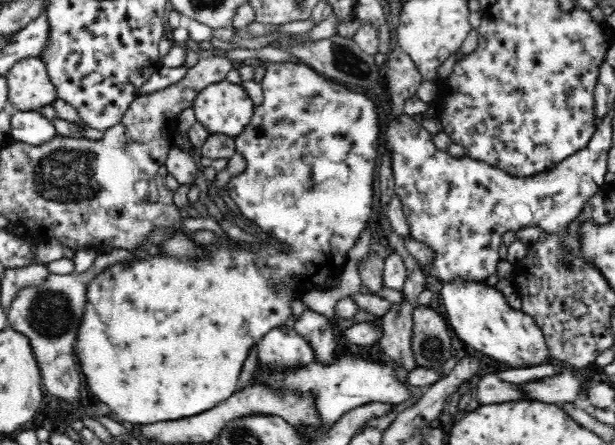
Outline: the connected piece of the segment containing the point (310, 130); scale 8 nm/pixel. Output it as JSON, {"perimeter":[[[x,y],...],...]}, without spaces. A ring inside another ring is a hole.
{"perimeter":[[[291,60],[291,61],[288,61],[288,62],[275,62],[275,63],[273,63],[273,64],[270,64],[270,65],[267,65],[267,66],[266,66],[266,67],[265,67],[265,73],[263,73],[263,79],[262,79],[262,83],[261,83],[261,85],[262,85],[262,91],[263,91],[263,93],[264,93],[264,103],[263,103],[263,105],[261,105],[261,106],[260,106],[260,107],[256,107],[256,108],[255,108],[255,112],[254,112],[254,115],[253,115],[253,118],[252,118],[252,121],[251,121],[251,124],[250,124],[250,125],[249,125],[249,126],[248,126],[248,127],[247,127],[247,128],[246,128],[246,131],[243,131],[243,133],[241,133],[241,134],[240,134],[240,135],[239,135],[239,136],[238,136],[238,137],[237,137],[237,138],[235,138],[235,142],[236,142],[236,147],[237,147],[237,152],[238,152],[238,153],[239,153],[239,154],[241,154],[241,155],[242,155],[242,156],[243,156],[243,157],[244,157],[244,158],[245,158],[245,159],[246,159],[246,160],[247,160],[247,168],[246,168],[246,169],[245,169],[245,171],[243,171],[243,173],[239,173],[239,175],[235,175],[235,176],[234,176],[234,177],[231,177],[231,180],[230,180],[230,181],[229,181],[229,183],[228,183],[228,184],[227,184],[227,185],[226,185],[226,186],[225,186],[225,187],[224,187],[224,190],[223,190],[223,193],[222,193],[222,194],[223,194],[223,195],[224,195],[224,196],[225,196],[225,197],[226,197],[226,200],[227,200],[227,201],[228,201],[228,202],[229,202],[229,204],[230,204],[230,205],[231,205],[231,206],[232,206],[232,207],[233,207],[233,208],[234,208],[234,209],[235,209],[235,210],[236,210],[236,212],[238,212],[238,213],[239,213],[239,214],[241,214],[241,215],[242,215],[242,216],[243,216],[243,217],[244,217],[244,218],[245,218],[245,219],[247,219],[247,221],[248,221],[248,222],[249,222],[249,223],[251,223],[251,224],[252,224],[252,225],[254,225],[254,226],[255,226],[255,227],[257,227],[257,228],[258,228],[258,229],[260,229],[260,230],[262,230],[262,231],[264,231],[264,232],[267,232],[267,233],[269,233],[269,234],[270,234],[270,235],[273,235],[273,236],[274,236],[274,237],[275,237],[275,238],[277,238],[277,240],[278,240],[278,241],[279,241],[279,242],[286,242],[286,243],[287,243],[287,244],[289,244],[289,246],[291,246],[291,247],[292,247],[292,248],[293,248],[293,252],[292,252],[292,253],[291,253],[291,254],[290,254],[290,255],[285,255],[285,254],[282,254],[282,253],[281,253],[281,252],[280,252],[280,250],[279,250],[279,246],[278,246],[278,243],[277,243],[277,244],[276,244],[276,245],[274,245],[274,244],[271,244],[271,245],[270,245],[270,244],[265,244],[265,242],[264,242],[264,244],[263,244],[263,245],[262,245],[262,246],[261,246],[261,247],[257,247],[257,248],[253,248],[253,247],[252,247],[252,249],[251,249],[251,250],[250,250],[250,251],[245,251],[245,250],[244,250],[244,249],[243,249],[243,248],[241,248],[241,245],[238,245],[238,243],[230,243],[230,244],[229,244],[229,243],[227,243],[227,242],[222,242],[222,241],[220,241],[220,243],[219,243],[219,245],[218,245],[218,246],[211,246],[211,245],[210,245],[210,246],[206,246],[206,247],[208,247],[208,249],[207,249],[207,250],[206,250],[206,259],[205,259],[205,260],[204,260],[204,261],[203,261],[203,262],[181,262],[181,261],[179,261],[179,260],[175,260],[175,259],[173,259],[173,258],[169,258],[169,257],[167,257],[167,256],[154,256],[154,257],[153,257],[153,258],[150,258],[150,259],[149,259],[149,260],[147,260],[147,261],[145,261],[145,260],[143,260],[143,259],[140,259],[140,261],[139,261],[139,262],[135,262],[135,263],[131,263],[131,262],[127,262],[127,263],[117,263],[117,264],[115,264],[115,265],[112,265],[112,266],[111,266],[111,267],[107,267],[107,269],[104,269],[104,270],[103,270],[103,271],[102,271],[102,272],[99,272],[99,273],[98,273],[98,274],[97,274],[97,275],[95,275],[95,277],[93,277],[93,279],[91,279],[91,281],[89,281],[89,283],[88,283],[88,284],[87,284],[87,285],[86,285],[86,290],[85,290],[85,293],[86,293],[86,300],[85,300],[85,303],[84,303],[84,310],[83,310],[83,315],[82,315],[82,316],[81,316],[81,319],[80,319],[80,322],[79,322],[79,325],[78,325],[78,328],[77,328],[77,337],[76,337],[76,340],[75,340],[75,345],[74,345],[74,357],[75,357],[75,358],[76,358],[76,361],[77,361],[77,362],[78,362],[78,367],[79,367],[79,370],[80,370],[80,371],[81,371],[81,374],[82,374],[82,375],[83,375],[83,382],[84,382],[84,389],[91,389],[91,391],[86,391],[86,393],[87,393],[87,395],[88,395],[88,397],[97,397],[97,399],[93,399],[93,400],[96,400],[96,401],[99,401],[99,402],[101,402],[101,403],[105,403],[105,405],[108,405],[108,406],[109,406],[109,409],[110,409],[110,413],[109,413],[109,415],[110,415],[110,416],[111,416],[111,417],[112,417],[112,419],[114,419],[114,420],[115,420],[115,421],[117,421],[117,422],[120,422],[120,423],[121,423],[121,424],[126,424],[126,425],[128,425],[128,426],[129,426],[129,427],[130,427],[130,426],[134,426],[134,427],[137,427],[137,426],[141,426],[141,425],[151,425],[151,424],[153,424],[153,423],[159,423],[159,422],[167,422],[167,421],[177,421],[177,420],[179,420],[179,419],[183,419],[183,418],[190,418],[190,417],[193,417],[193,416],[195,416],[195,415],[199,415],[199,414],[200,414],[200,413],[203,413],[203,411],[207,411],[207,409],[211,409],[211,407],[217,407],[217,405],[219,405],[219,403],[223,403],[223,401],[225,401],[225,400],[226,400],[226,399],[229,399],[229,397],[231,397],[231,396],[233,396],[233,395],[234,395],[234,394],[235,394],[235,393],[236,393],[236,392],[238,392],[238,391],[239,391],[239,389],[240,389],[240,388],[239,388],[239,383],[240,383],[240,381],[239,381],[239,377],[241,377],[241,369],[243,369],[243,363],[245,363],[245,359],[247,359],[247,353],[248,353],[248,351],[249,351],[249,349],[250,349],[250,347],[251,347],[251,345],[253,345],[253,343],[256,343],[256,342],[255,342],[255,339],[257,339],[257,337],[261,337],[261,336],[263,336],[263,335],[265,335],[265,334],[266,334],[266,333],[267,333],[267,332],[268,332],[268,331],[269,331],[269,330],[270,330],[270,329],[273,329],[273,327],[277,327],[277,326],[285,326],[285,325],[287,325],[287,324],[289,324],[289,323],[290,323],[290,319],[291,319],[291,318],[292,318],[292,317],[293,317],[293,315],[292,315],[292,311],[291,311],[291,308],[290,308],[290,307],[289,307],[289,302],[287,302],[287,298],[286,298],[286,296],[287,296],[287,295],[289,295],[289,294],[291,294],[291,295],[292,295],[292,296],[294,296],[294,297],[296,297],[296,298],[298,298],[298,297],[297,297],[297,294],[298,294],[298,293],[303,293],[303,291],[309,291],[309,289],[319,289],[319,290],[324,290],[324,289],[322,289],[322,288],[321,288],[321,285],[322,285],[322,283],[323,283],[323,280],[324,280],[324,279],[325,279],[325,278],[326,278],[326,277],[329,277],[329,276],[339,276],[339,275],[340,275],[340,273],[341,273],[341,269],[342,269],[342,267],[343,267],[343,264],[344,264],[344,263],[345,263],[345,262],[346,262],[346,260],[347,260],[347,257],[348,257],[348,251],[349,251],[349,250],[350,250],[350,249],[352,249],[352,248],[353,248],[353,247],[354,247],[354,246],[355,246],[355,244],[356,244],[356,243],[357,243],[357,241],[359,241],[359,239],[361,239],[361,233],[363,233],[363,231],[365,231],[365,229],[367,229],[367,228],[368,228],[368,227],[369,227],[369,223],[370,223],[370,219],[371,219],[371,215],[373,215],[373,210],[374,210],[374,209],[373,209],[373,195],[374,195],[374,188],[373,188],[373,182],[374,182],[374,181],[375,181],[375,169],[377,169],[377,153],[379,153],[379,139],[380,139],[380,138],[381,138],[381,125],[380,125],[380,123],[379,123],[379,115],[377,115],[377,108],[376,108],[376,106],[375,106],[375,103],[374,103],[374,102],[373,102],[373,100],[371,100],[371,98],[369,98],[369,96],[367,96],[367,94],[366,94],[366,93],[365,93],[365,92],[364,92],[364,91],[362,91],[362,90],[358,90],[358,89],[354,89],[354,88],[352,88],[352,87],[350,87],[350,86],[347,86],[347,85],[344,85],[344,84],[341,84],[341,83],[340,83],[340,82],[337,82],[337,81],[334,81],[334,80],[331,80],[331,79],[330,79],[330,78],[327,78],[327,77],[326,77],[326,76],[323,76],[323,75],[322,75],[322,74],[320,74],[320,73],[317,73],[317,72],[316,72],[316,71],[315,71],[315,70],[314,70],[314,69],[311,69],[311,68],[310,68],[310,67],[309,67],[309,66],[307,66],[307,65],[306,65],[306,64],[303,64],[303,63],[300,63],[300,62],[296,62],[296,64],[295,64],[295,62],[293,62],[293,60]],[[323,157],[325,157],[325,159],[329,159],[329,161],[331,161],[331,163],[343,163],[343,165],[345,165],[345,167],[347,167],[347,179],[345,179],[345,181],[343,181],[343,183],[339,183],[339,181],[329,181],[329,179],[327,179],[327,181],[325,181],[325,177],[323,177],[323,179],[321,179],[321,183],[319,183],[319,181],[317,181],[317,185],[313,185],[313,179],[311,179],[311,177],[313,177],[313,171],[315,171],[315,169],[317,169],[317,167],[315,167],[315,165],[317,165],[317,163],[315,163],[315,161],[313,161],[313,159],[323,159]],[[276,283],[278,283],[278,285],[281,285],[281,283],[284,283],[284,285],[286,285],[286,290],[284,290],[284,291],[282,291],[282,292],[281,292],[281,294],[276,294],[276,293],[279,293],[279,291],[275,291],[275,290],[272,290],[272,289],[271,289],[271,286],[272,286],[272,285],[273,285],[273,286],[274,286],[274,287],[275,287],[275,286],[276,286]]]}

